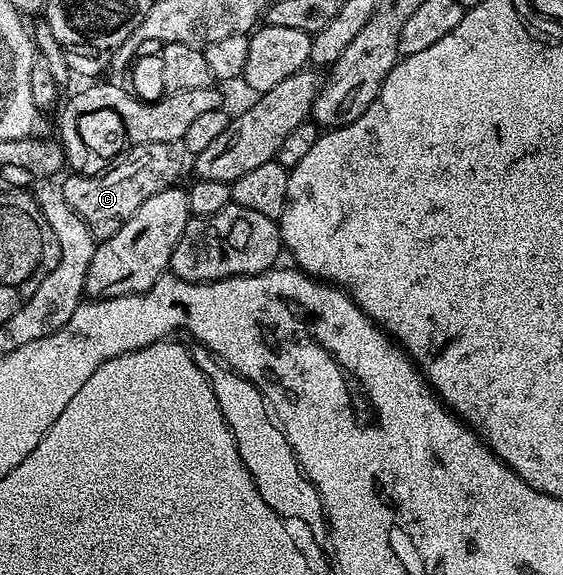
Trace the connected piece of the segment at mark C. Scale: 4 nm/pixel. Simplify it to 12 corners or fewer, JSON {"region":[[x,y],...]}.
{"region":[[182,141],[140,143],[100,175],[68,174],[65,201],[96,240],[180,182]]}

